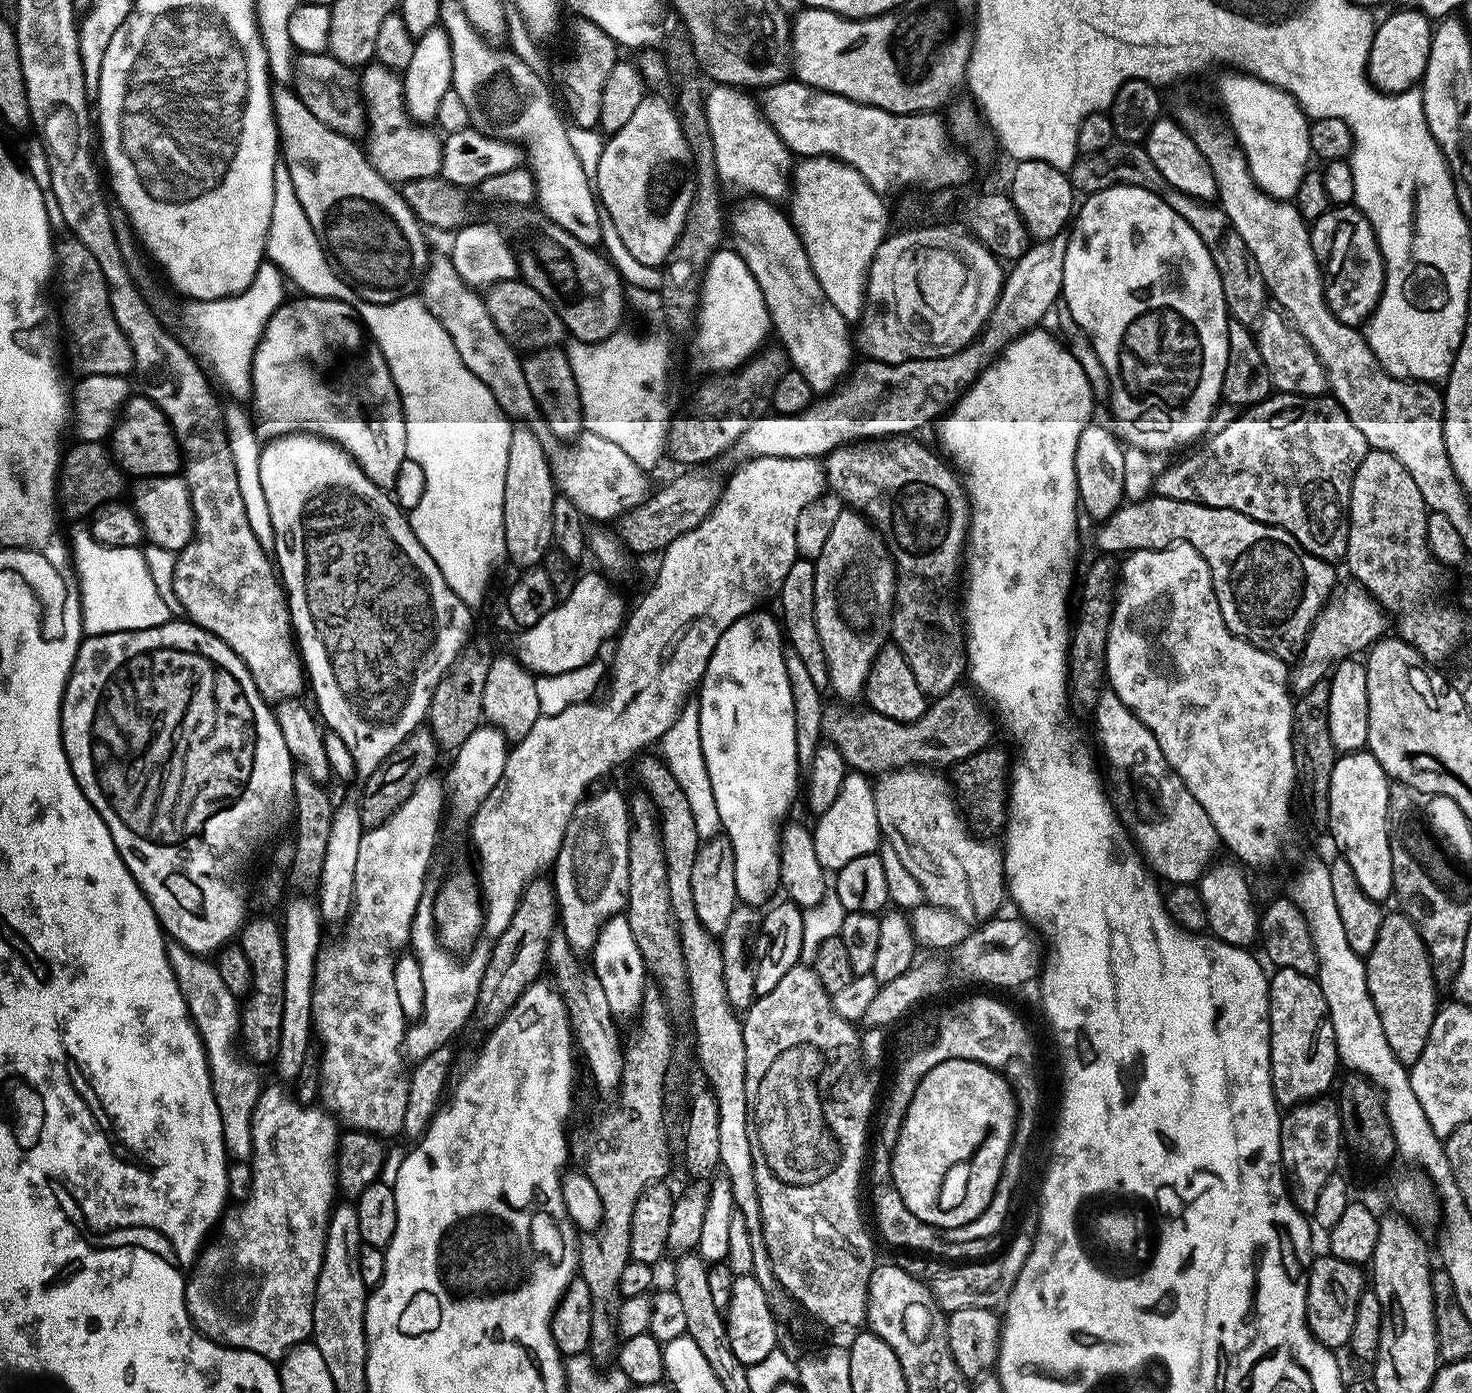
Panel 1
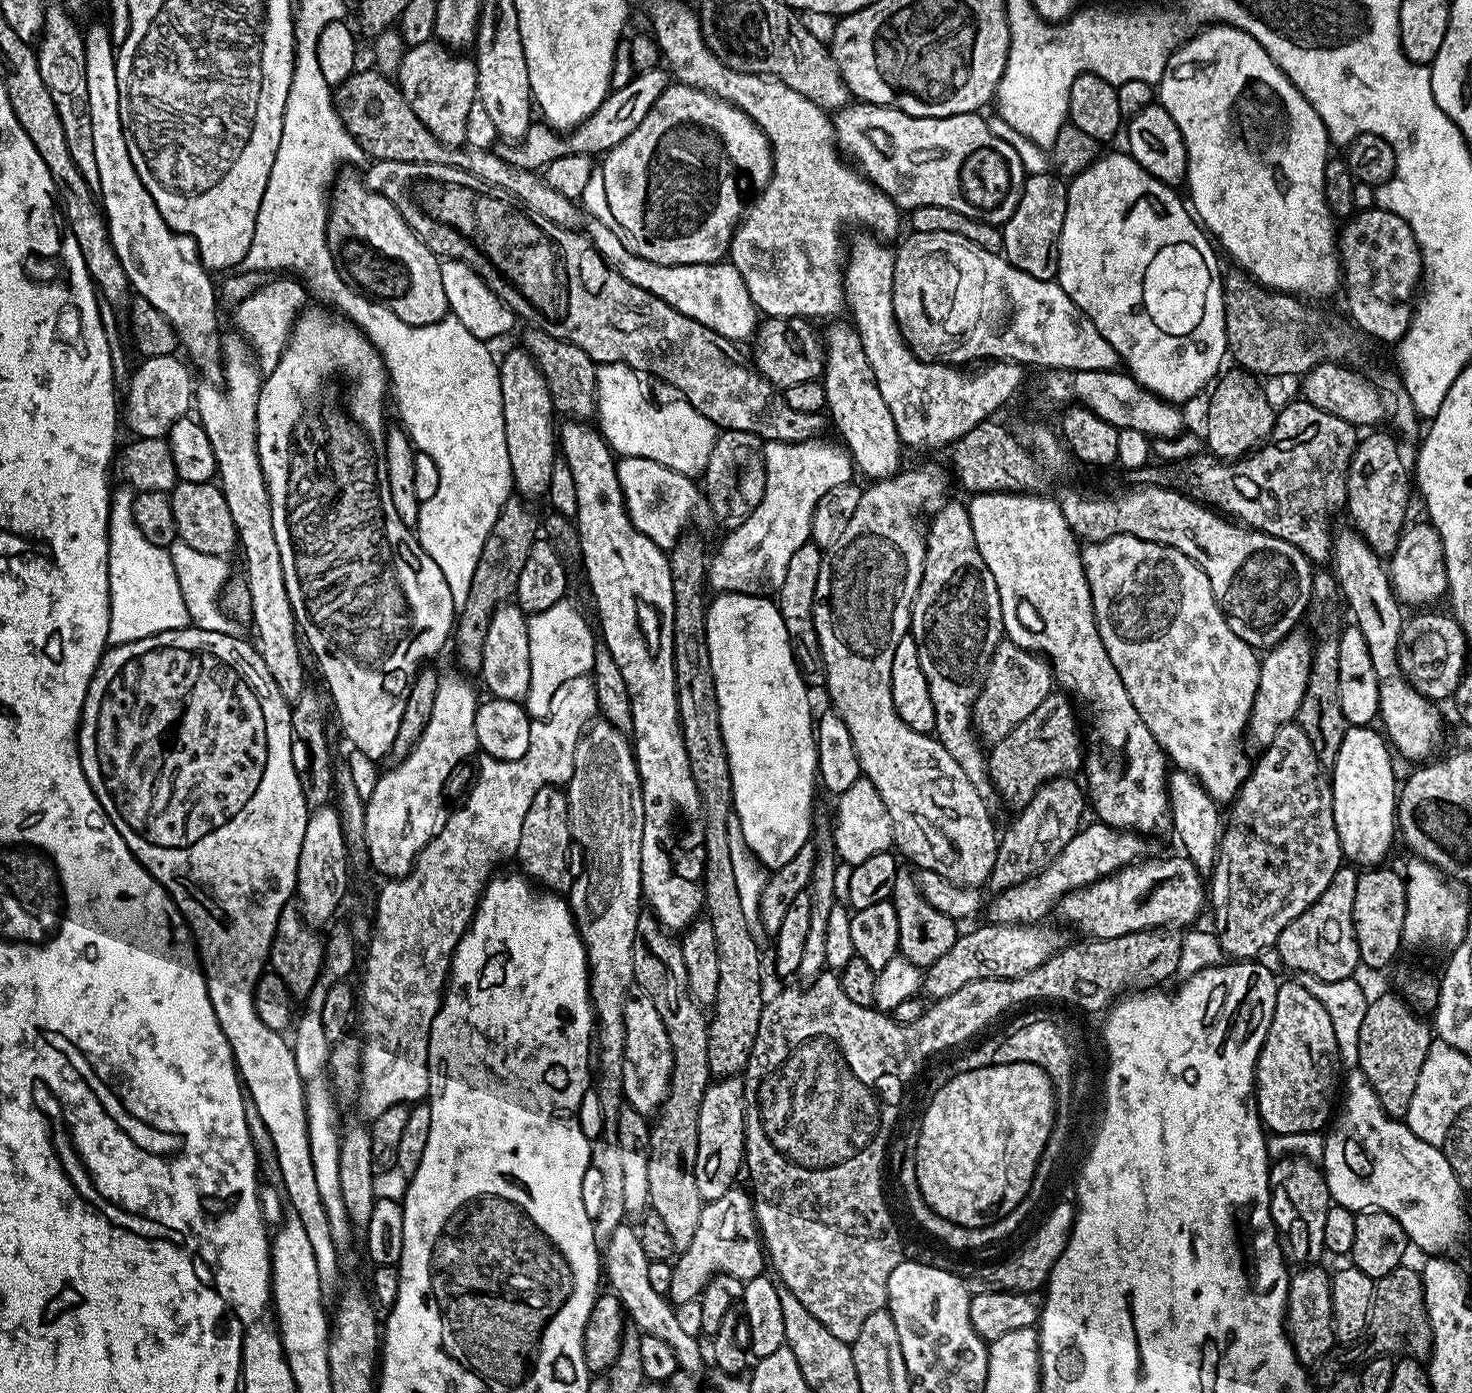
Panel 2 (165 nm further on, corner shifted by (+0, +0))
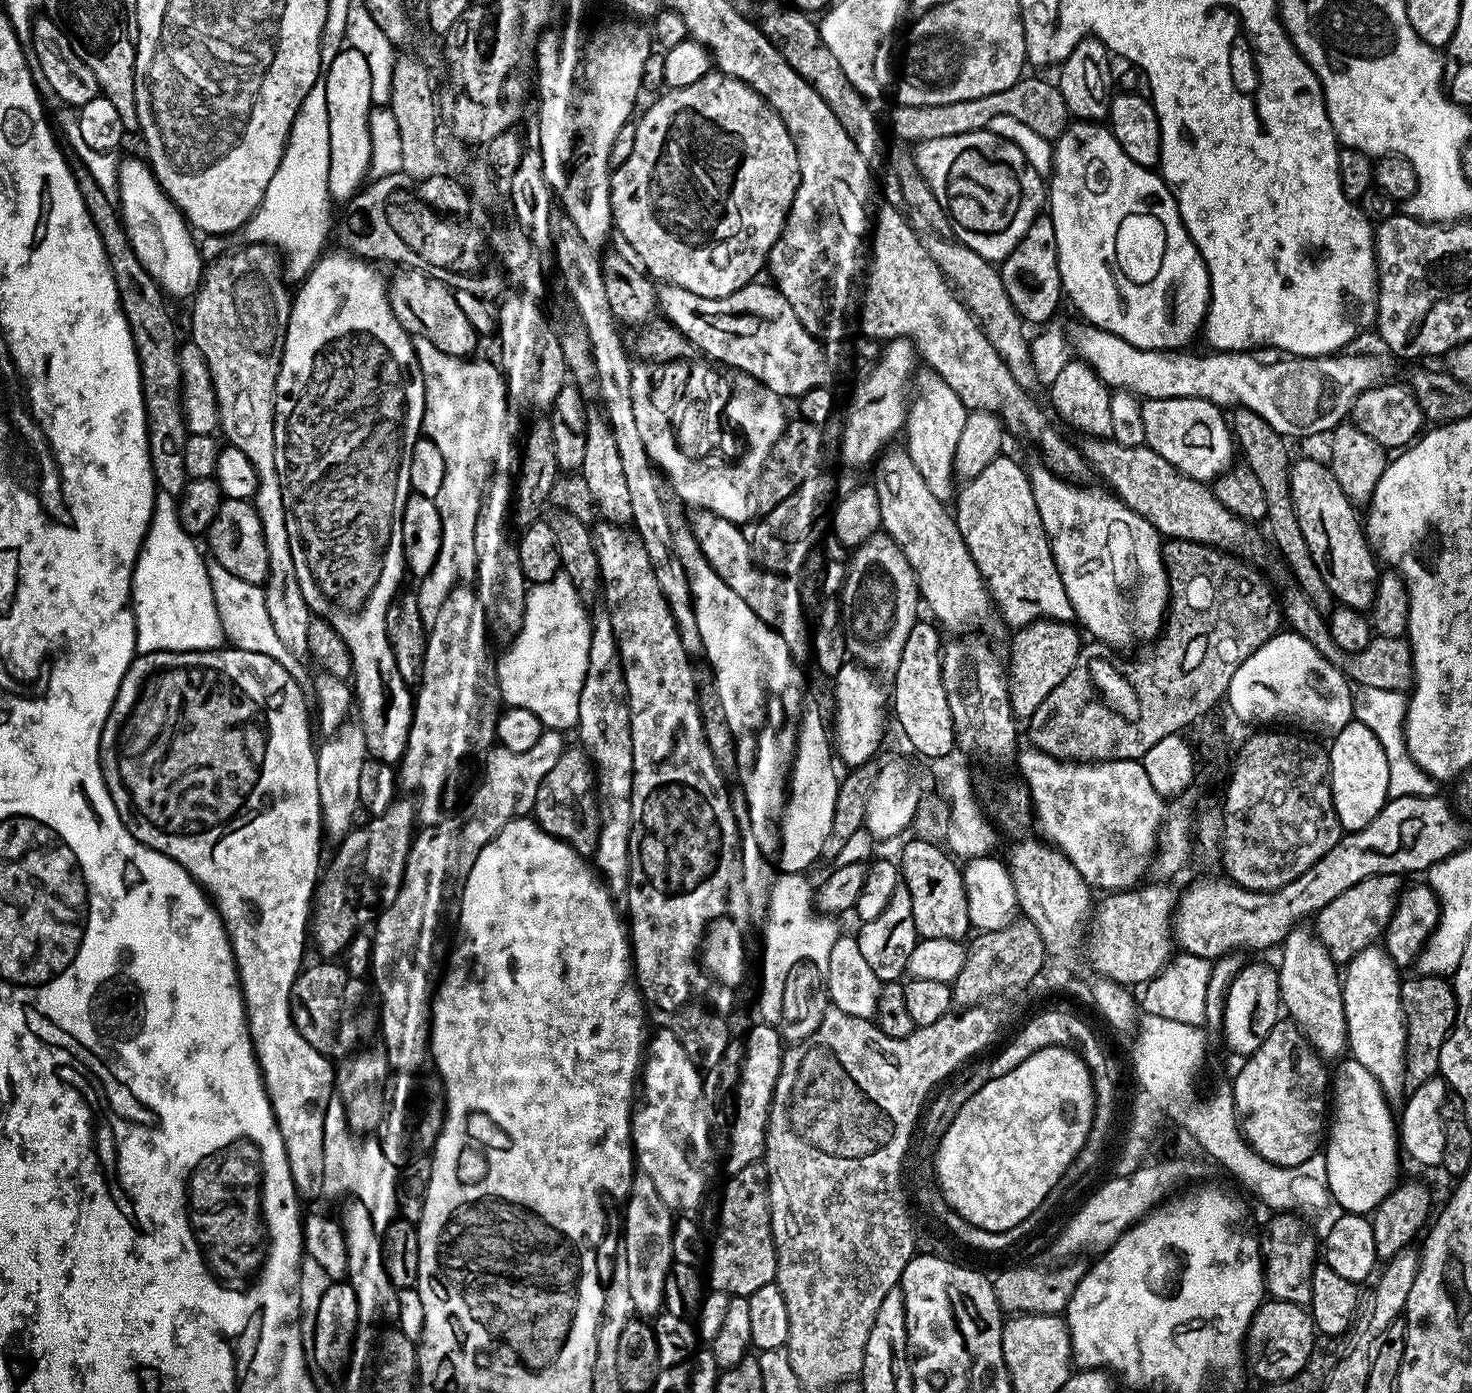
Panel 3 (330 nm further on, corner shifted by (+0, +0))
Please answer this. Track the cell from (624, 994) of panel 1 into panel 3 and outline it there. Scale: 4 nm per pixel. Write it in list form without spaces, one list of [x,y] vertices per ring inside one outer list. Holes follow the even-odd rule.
[[[664,1026],[646,1040],[646,1051],[642,1061],[642,1071],[638,1077],[638,1103],[632,1113],[632,1147],[634,1160],[639,1169],[653,1179],[662,1202],[676,1214],[692,1214],[704,1200],[712,1179],[718,1172],[718,1152],[714,1147],[714,1137],[710,1123],[710,1104],[704,1095],[704,1076],[701,1069],[690,1062],[682,1042]]]

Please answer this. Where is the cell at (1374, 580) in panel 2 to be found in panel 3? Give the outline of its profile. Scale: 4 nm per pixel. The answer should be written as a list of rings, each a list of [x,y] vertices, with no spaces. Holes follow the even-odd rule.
[[[1300,460],[1290,468],[1290,494],[1294,502],[1294,512],[1298,514],[1298,526],[1302,526],[1302,534],[1306,534],[1306,546],[1310,546],[1310,554],[1314,554],[1314,562],[1318,566],[1326,586],[1330,586],[1333,597],[1345,608],[1367,613],[1376,600],[1377,557],[1368,542],[1365,525],[1356,517],[1357,505],[1342,494],[1342,486],[1338,486],[1338,478],[1334,478],[1331,467],[1320,460]]]

